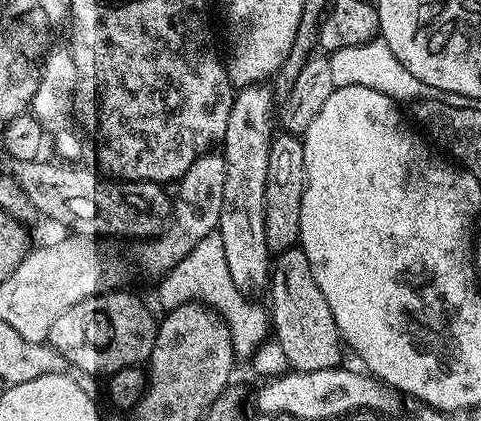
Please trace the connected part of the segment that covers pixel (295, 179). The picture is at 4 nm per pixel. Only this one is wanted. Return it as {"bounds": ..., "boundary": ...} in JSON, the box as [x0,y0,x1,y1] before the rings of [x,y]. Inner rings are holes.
{"bounds":[265,133,306,254],"boundary":[[[281,133],[271,141],[268,170],[265,182],[265,242],[272,254],[286,252],[297,245],[299,236],[300,202],[303,200],[303,187],[306,184],[306,171],[303,166],[303,144],[299,137],[291,133]]]}

